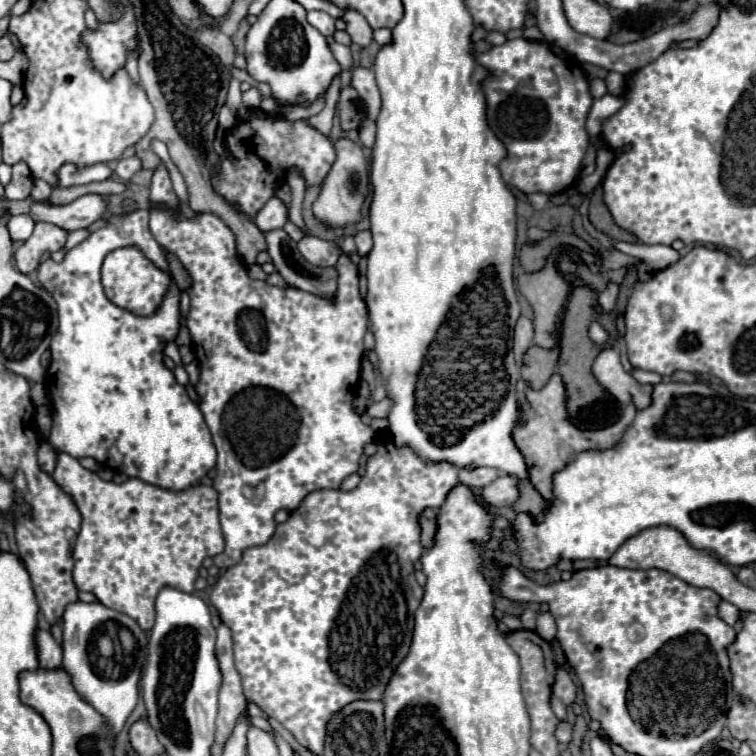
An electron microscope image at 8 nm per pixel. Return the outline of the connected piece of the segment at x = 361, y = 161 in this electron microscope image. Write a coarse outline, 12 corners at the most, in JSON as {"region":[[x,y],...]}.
{"region":[[349,138],[313,202],[325,228],[363,220],[369,160]]}

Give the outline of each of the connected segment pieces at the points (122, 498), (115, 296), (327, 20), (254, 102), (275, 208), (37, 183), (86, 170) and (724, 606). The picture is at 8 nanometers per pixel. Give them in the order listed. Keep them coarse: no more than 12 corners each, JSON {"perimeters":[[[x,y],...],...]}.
{"perimeters":[[[57,452],[73,582],[143,630],[223,552],[213,486],[105,482]],[[137,246],[113,250],[101,284],[115,306],[155,314],[173,282]],[[307,12],[307,22],[325,38],[335,32],[335,18],[325,12]],[[259,88],[243,92],[247,108],[257,108],[263,94]],[[271,198],[255,216],[261,232],[279,230],[287,210],[279,198]],[[32,178],[31,197],[48,200],[52,188],[43,180]],[[63,164],[57,188],[101,182],[111,176],[107,164]],[[719,602],[719,618],[729,626],[739,620],[733,604]]]}

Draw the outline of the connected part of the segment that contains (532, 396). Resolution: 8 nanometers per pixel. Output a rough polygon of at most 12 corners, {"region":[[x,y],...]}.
{"region":[[559,374],[527,388],[531,408],[513,442],[545,500],[553,476],[583,450],[609,450],[635,412],[613,426],[569,422]]}

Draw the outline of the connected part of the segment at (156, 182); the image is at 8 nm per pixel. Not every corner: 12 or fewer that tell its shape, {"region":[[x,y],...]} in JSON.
{"region":[[165,164],[153,170],[151,200],[177,208]]}

